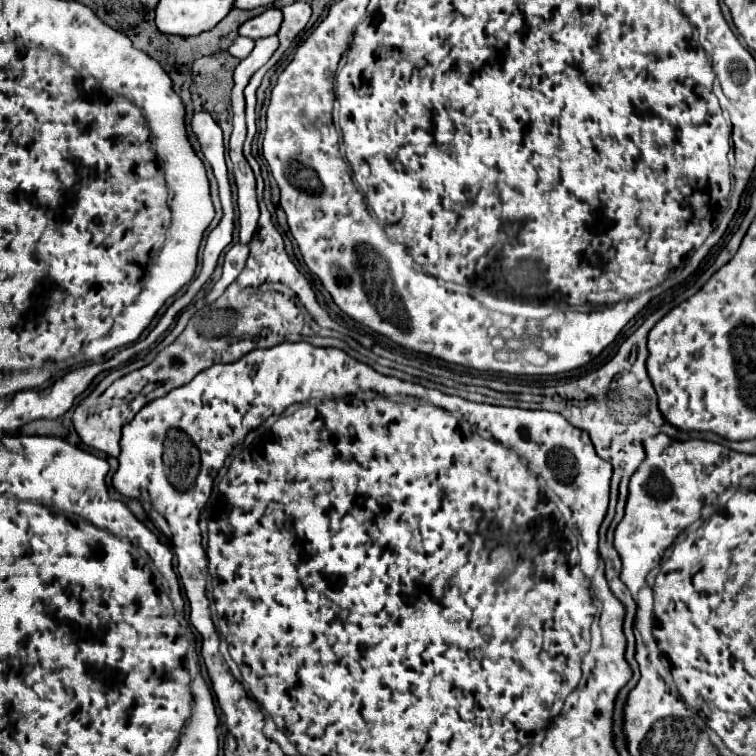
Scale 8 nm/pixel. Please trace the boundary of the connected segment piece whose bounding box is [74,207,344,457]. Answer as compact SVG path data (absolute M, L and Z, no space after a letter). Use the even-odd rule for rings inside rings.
M262 207L258 231L250 245L250 257L238 279L224 291L222 297L196 311L186 329L146 367L124 375L124 385L120 383L122 377L116 379L116 383L112 383L104 395L100 395L100 403L96 403L96 407L92 407L92 411L88 411L80 423L74 423L80 439L88 447L118 457L120 431L144 405L192 381L194 375L212 367L212 363L234 363L254 349L270 349L284 341L300 341L300 337L313 336L315 328L304 317L310 316L307 311L312 311L316 321L320 321L324 331L322 337L340 337L344 327L328 317L328 313L318 305L314 293L304 293L308 287L308 279L288 259L282 235L276 231L266 207Z

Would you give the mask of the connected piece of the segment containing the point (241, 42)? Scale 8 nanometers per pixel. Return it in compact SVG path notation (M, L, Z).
M236 37L236 41L228 47L228 53L238 57L238 59L244 59L252 49L254 49L254 41L252 39L248 39L248 37Z

